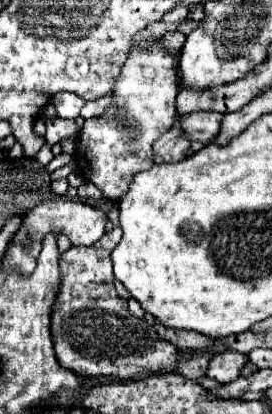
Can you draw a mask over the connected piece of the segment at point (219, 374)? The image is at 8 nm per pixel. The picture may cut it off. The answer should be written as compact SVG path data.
M234 350L220 352L220 354L212 356L212 360L208 364L208 370L206 370L206 376L220 382L220 384L232 382L240 376L240 370L242 370L244 362L248 362L248 358L244 354L238 354Z

